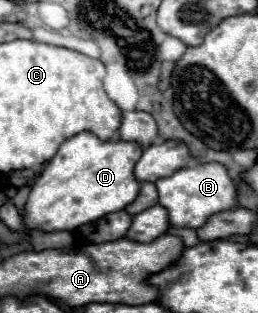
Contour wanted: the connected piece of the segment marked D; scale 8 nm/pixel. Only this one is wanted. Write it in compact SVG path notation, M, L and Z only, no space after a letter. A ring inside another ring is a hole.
M80 132L66 140L30 188L24 214L26 230L74 230L82 224L100 220L106 214L124 210L138 198L140 182L134 178L134 166L142 156L142 150L144 148L138 142L104 142L92 132Z

